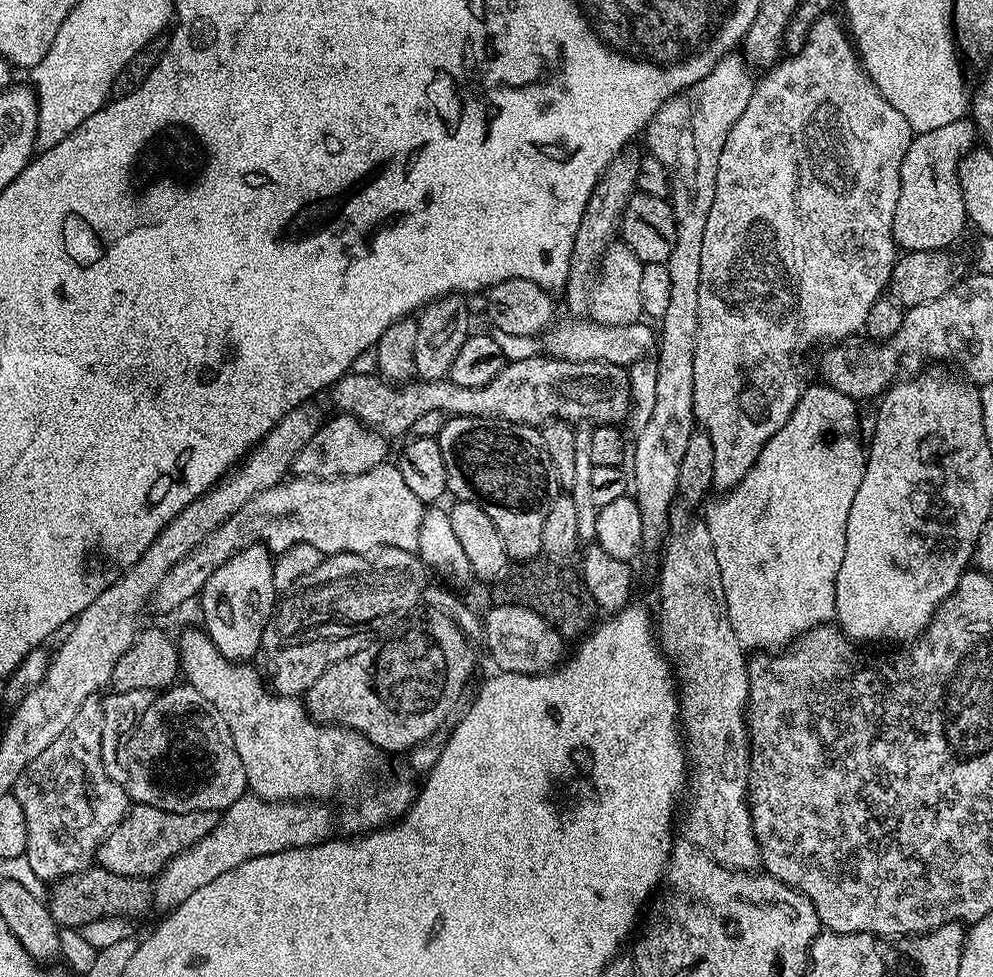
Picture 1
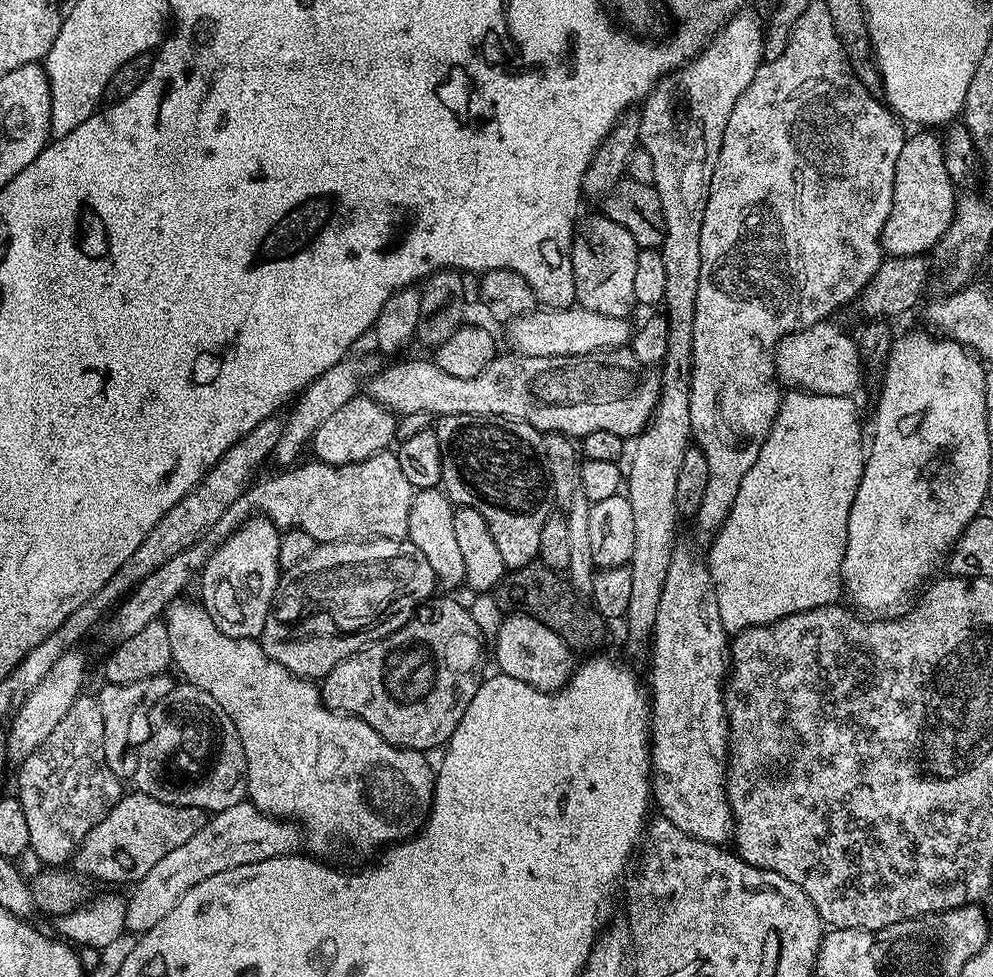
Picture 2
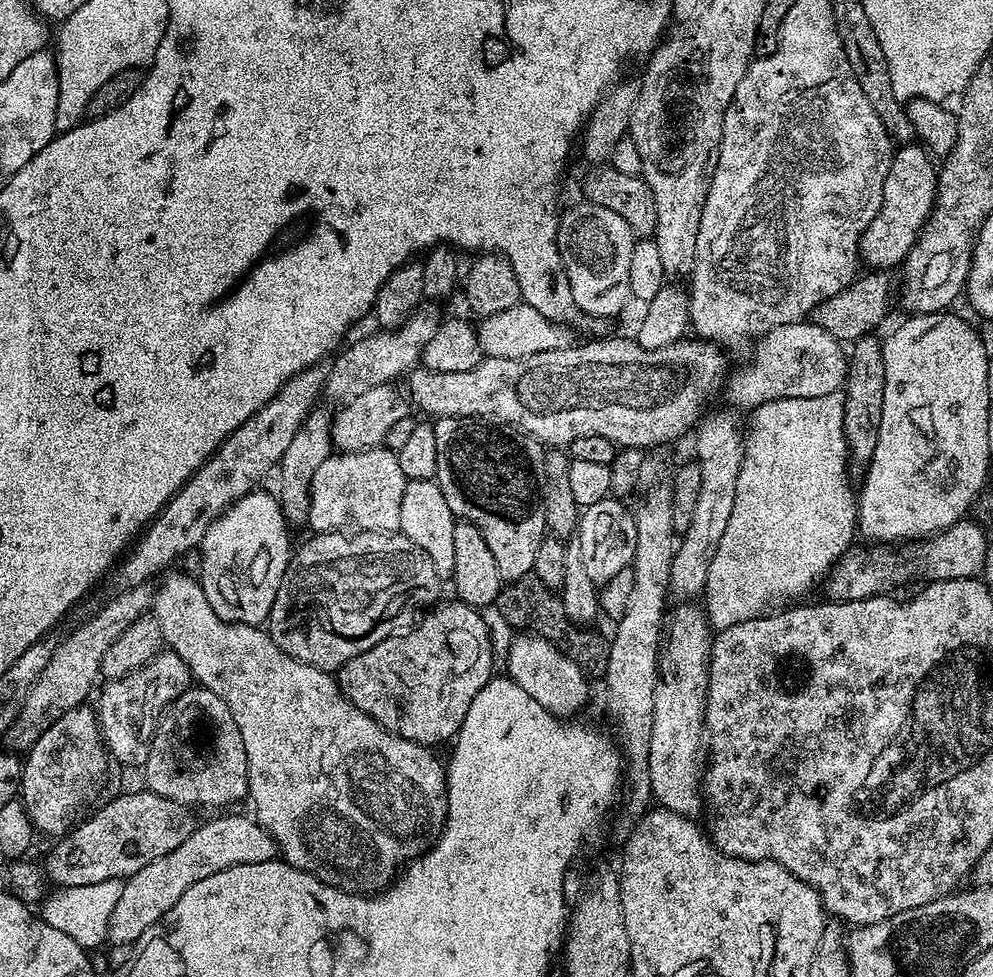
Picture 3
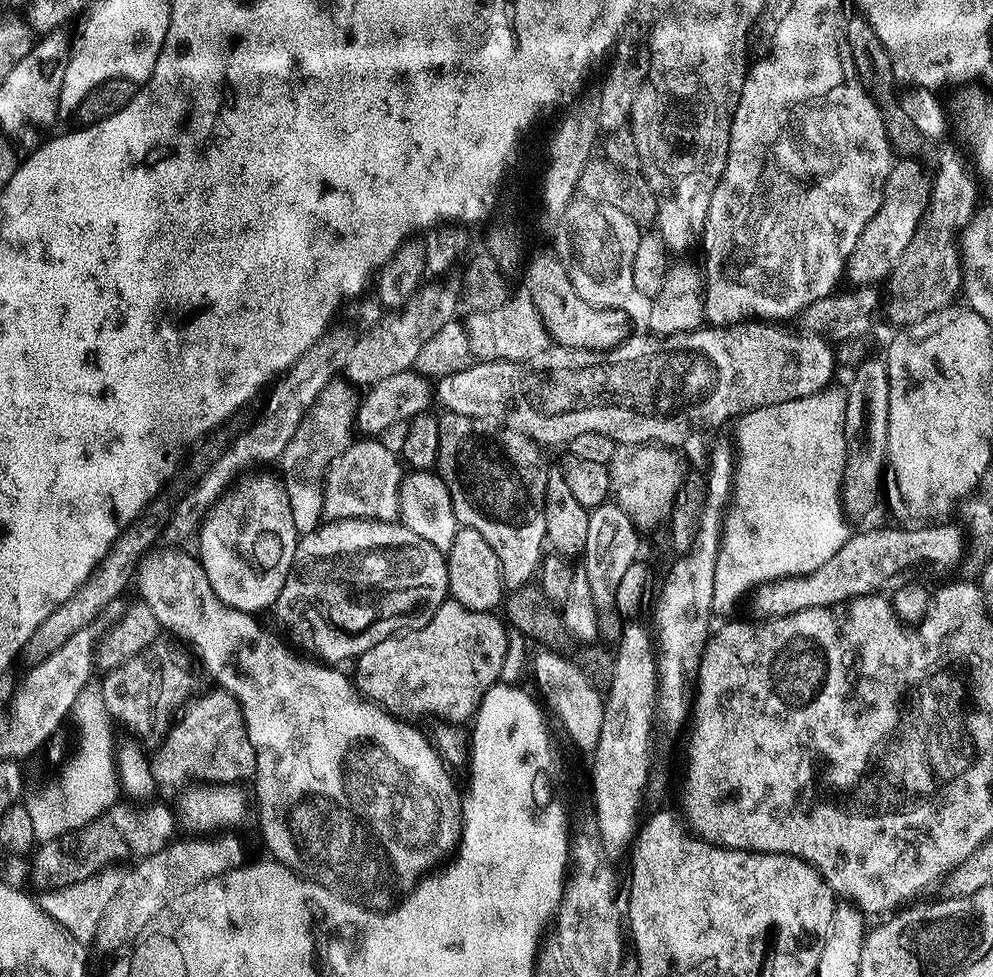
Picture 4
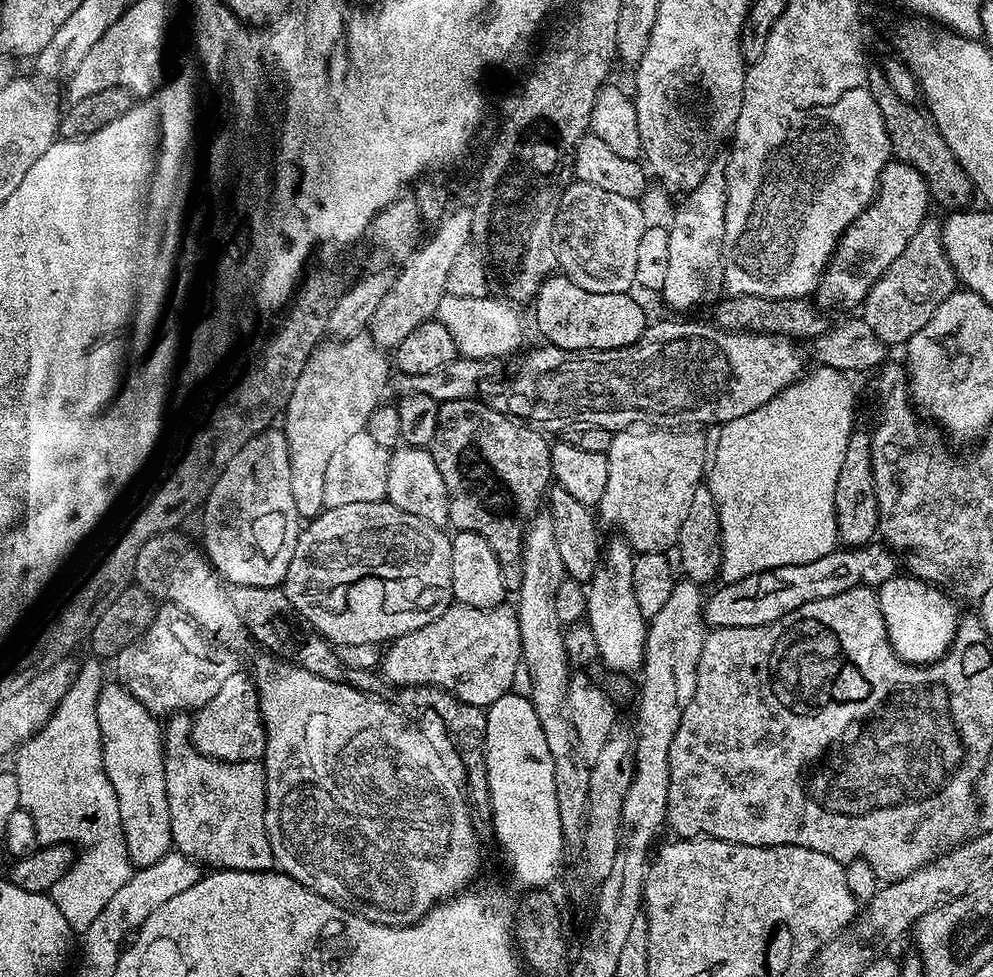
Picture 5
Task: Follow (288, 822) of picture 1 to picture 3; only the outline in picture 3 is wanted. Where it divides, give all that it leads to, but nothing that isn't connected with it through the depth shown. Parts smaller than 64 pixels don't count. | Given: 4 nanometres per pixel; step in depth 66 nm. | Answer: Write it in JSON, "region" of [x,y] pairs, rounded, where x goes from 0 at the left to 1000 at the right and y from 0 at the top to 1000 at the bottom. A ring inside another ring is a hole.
{"region":[[[253,834],[250,835],[226,835],[202,842],[193,851],[191,858],[183,862],[183,866],[156,878],[155,882],[126,900],[115,936],[111,936],[108,965],[113,968],[136,966],[147,952],[151,952],[151,948],[169,934],[171,927],[175,927],[183,915],[187,915],[187,911],[191,911],[191,907],[195,907],[195,903],[203,903],[203,899],[211,899],[211,895],[232,890],[232,886],[277,881],[280,876],[278,861]]]}

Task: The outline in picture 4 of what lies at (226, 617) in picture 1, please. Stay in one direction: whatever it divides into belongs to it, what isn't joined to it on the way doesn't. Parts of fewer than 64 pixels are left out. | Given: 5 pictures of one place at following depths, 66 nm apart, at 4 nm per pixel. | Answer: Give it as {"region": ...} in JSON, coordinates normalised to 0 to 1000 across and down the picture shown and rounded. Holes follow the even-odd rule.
{"region":[[[250,487],[241,488],[229,504],[209,522],[204,535],[199,540],[201,565],[199,572],[211,592],[216,608],[228,620],[239,622],[241,626],[262,628],[265,622],[273,623],[288,596],[288,588],[294,581],[298,566],[300,546],[297,542],[292,513],[285,495],[279,488]]]}

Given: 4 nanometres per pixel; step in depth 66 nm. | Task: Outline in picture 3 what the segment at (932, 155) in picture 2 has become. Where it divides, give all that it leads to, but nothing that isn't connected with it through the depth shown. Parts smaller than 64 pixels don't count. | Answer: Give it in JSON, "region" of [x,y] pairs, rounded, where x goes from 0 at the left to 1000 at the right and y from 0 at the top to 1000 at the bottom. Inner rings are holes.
{"region":[[[906,149],[901,153],[898,169],[892,178],[892,190],[890,191],[890,206],[886,212],[886,218],[880,223],[880,227],[876,229],[870,236],[869,249],[873,251],[872,257],[869,259],[868,266],[873,273],[878,276],[898,276],[898,273],[909,271],[912,260],[916,253],[916,247],[926,243],[926,238],[931,236],[939,214],[943,212],[945,204],[945,175],[939,169],[940,161],[936,159],[930,150],[920,151],[921,149]]]}

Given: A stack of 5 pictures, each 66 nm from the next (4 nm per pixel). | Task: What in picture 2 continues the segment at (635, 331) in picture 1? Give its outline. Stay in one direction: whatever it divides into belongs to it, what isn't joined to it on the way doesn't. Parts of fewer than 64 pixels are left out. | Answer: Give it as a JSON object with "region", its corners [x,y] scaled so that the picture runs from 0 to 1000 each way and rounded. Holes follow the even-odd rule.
{"region":[[[585,313],[537,317],[511,333],[512,348],[516,351],[515,359],[525,364],[593,364],[595,360],[627,357],[638,343],[638,332],[635,330],[632,325],[610,324]]]}

